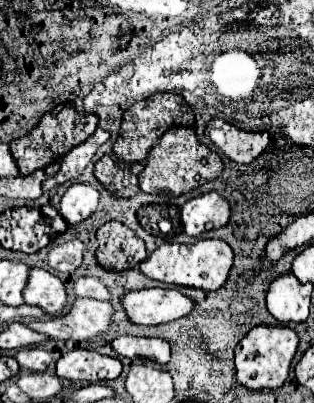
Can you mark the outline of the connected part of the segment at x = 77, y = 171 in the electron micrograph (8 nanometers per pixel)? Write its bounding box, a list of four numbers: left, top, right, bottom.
[43,127,109,191]

